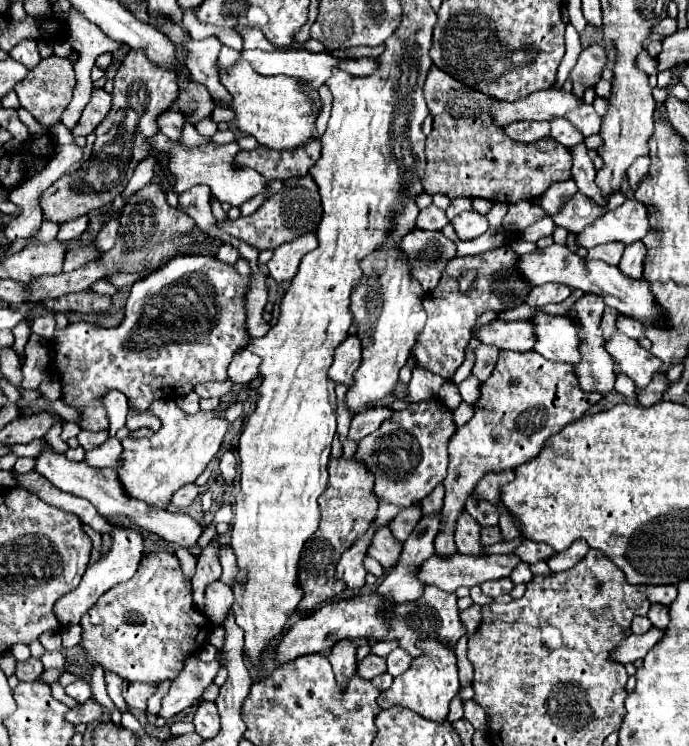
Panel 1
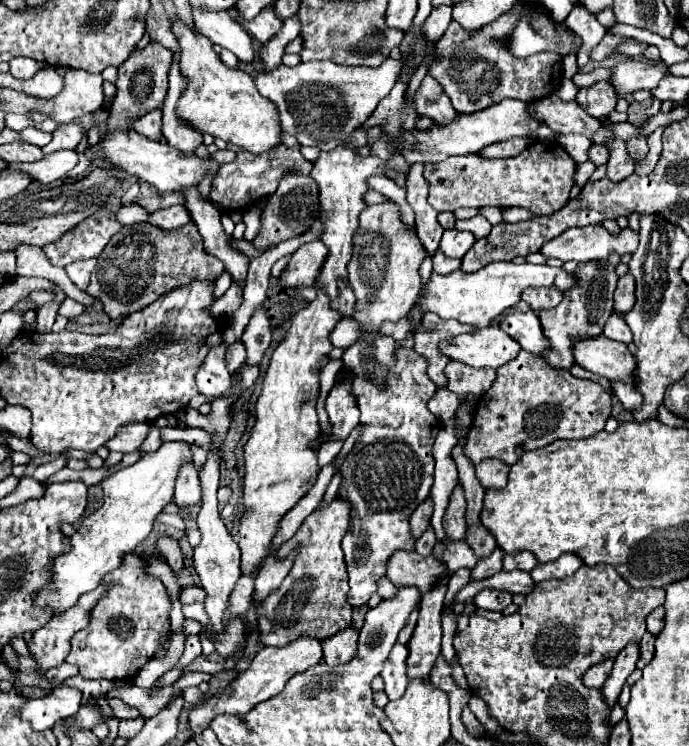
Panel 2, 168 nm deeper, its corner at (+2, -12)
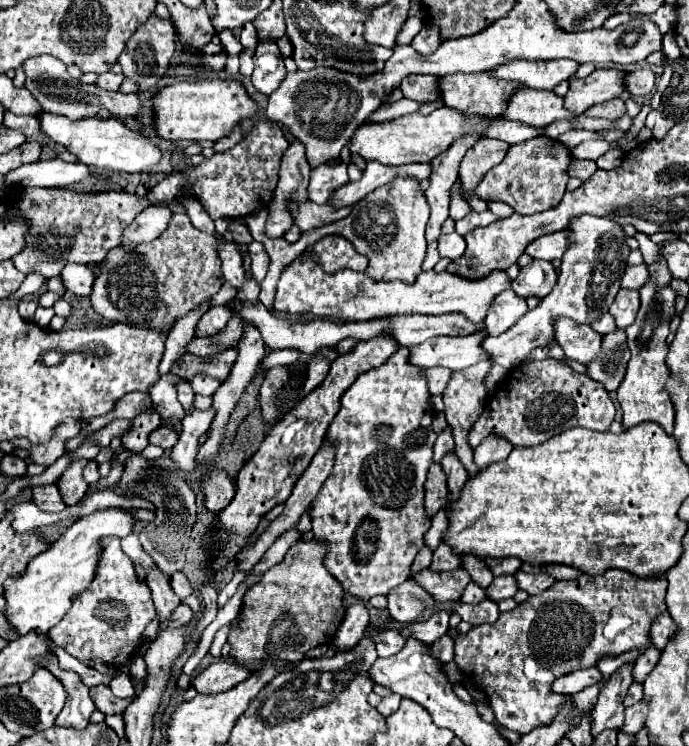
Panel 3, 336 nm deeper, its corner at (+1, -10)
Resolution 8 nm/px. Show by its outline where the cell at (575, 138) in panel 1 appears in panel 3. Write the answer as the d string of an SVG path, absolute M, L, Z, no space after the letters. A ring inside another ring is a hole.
M590 140L590 142L582 142L576 148L572 148L572 156L574 158L598 160L608 150L610 150L610 142L606 142L606 140Z

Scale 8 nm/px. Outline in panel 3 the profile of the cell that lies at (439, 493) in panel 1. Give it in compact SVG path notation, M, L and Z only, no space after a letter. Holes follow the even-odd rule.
M422 546L422 550L416 554L414 558L414 564L412 564L412 574L414 572L420 572L422 568L428 568L432 562L432 550L428 546Z

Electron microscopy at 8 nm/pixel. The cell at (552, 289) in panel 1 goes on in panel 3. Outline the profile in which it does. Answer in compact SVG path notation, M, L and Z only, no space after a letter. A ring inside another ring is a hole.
M534 260L532 264L520 270L518 278L512 282L512 290L522 298L528 298L528 296L544 298L546 294L552 292L552 288L556 286L556 280L558 280L558 274L550 262Z

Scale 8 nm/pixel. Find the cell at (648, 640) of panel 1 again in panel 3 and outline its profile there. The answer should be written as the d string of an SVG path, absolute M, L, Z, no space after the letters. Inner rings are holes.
M592 666L592 668L584 668L584 670L576 670L572 674L564 674L560 676L554 684L552 684L552 690L556 690L558 694L576 694L580 690L584 690L586 686L592 686L592 684L600 684L604 680L602 672Z

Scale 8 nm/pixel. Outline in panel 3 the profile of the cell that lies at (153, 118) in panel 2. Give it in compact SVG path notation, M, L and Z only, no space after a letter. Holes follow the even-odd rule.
M52 56L30 58L24 62L24 70L26 70L26 88L40 102L40 106L44 106L46 112L62 114L62 116L68 116L72 120L96 116L98 110L102 110L102 108L106 108L114 118L120 118L120 120L124 120L126 116L138 118L142 114L142 102L140 102L138 94L108 92L108 90L100 90L94 84L82 84L80 80L70 78L66 72L66 66ZM76 84L80 84L80 88L74 88Z

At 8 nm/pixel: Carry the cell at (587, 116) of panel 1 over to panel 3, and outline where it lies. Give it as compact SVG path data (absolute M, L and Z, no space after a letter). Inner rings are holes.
M522 90L512 96L508 104L508 112L504 112L508 120L524 122L536 128L544 128L556 120L572 120L574 112L564 108L564 98L546 90Z

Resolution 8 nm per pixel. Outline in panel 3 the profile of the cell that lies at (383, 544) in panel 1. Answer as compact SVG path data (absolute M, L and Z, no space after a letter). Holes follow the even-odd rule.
M424 568L416 574L410 576L414 582L418 582L436 602L446 602L446 600L458 600L464 586L470 582L470 574L460 568L452 572L434 572L430 568Z

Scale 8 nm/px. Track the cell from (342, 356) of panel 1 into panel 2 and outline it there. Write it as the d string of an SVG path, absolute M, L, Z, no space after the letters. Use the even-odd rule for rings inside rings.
M351 378L345 382L335 382L327 396L325 410L331 422L329 440L345 440L359 424L359 408L355 404L355 398L351 396Z

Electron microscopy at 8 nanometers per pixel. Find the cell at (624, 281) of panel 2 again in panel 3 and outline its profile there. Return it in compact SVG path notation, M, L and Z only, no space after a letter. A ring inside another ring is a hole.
M622 288L614 300L614 304L610 306L610 314L616 318L616 326L618 328L626 328L634 322L636 318L636 310L640 306L638 300L638 290L628 290Z

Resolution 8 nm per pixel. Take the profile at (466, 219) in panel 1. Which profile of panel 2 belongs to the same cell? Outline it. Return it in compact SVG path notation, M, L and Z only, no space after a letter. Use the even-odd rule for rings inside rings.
M447 230L441 238L441 252L451 258L463 258L467 250L473 246L475 236L471 232L459 232L459 230Z

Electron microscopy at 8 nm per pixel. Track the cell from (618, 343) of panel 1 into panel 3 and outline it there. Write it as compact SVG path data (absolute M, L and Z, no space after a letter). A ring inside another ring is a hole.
M556 320L556 342L568 358L584 366L588 366L602 354L602 336L588 324L578 324L574 320Z

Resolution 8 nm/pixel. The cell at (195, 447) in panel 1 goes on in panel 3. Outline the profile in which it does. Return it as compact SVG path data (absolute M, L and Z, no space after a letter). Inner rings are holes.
M120 506L102 508L76 520L56 542L52 542L52 546L46 552L30 560L26 572L18 580L8 580L4 584L8 622L20 634L28 634L30 630L38 630L44 634L52 626L56 626L72 606L74 598L82 594L94 580L102 554L100 540L106 536L124 538L134 532L136 522L138 518L134 516L132 508Z

